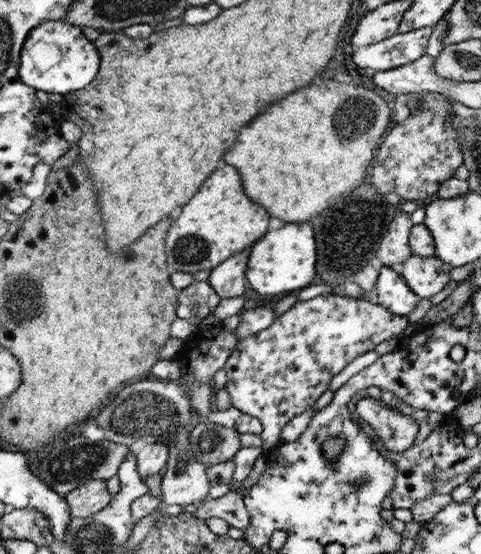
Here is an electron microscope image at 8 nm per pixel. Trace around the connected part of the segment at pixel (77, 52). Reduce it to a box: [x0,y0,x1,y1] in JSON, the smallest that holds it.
[21,20,101,94]

